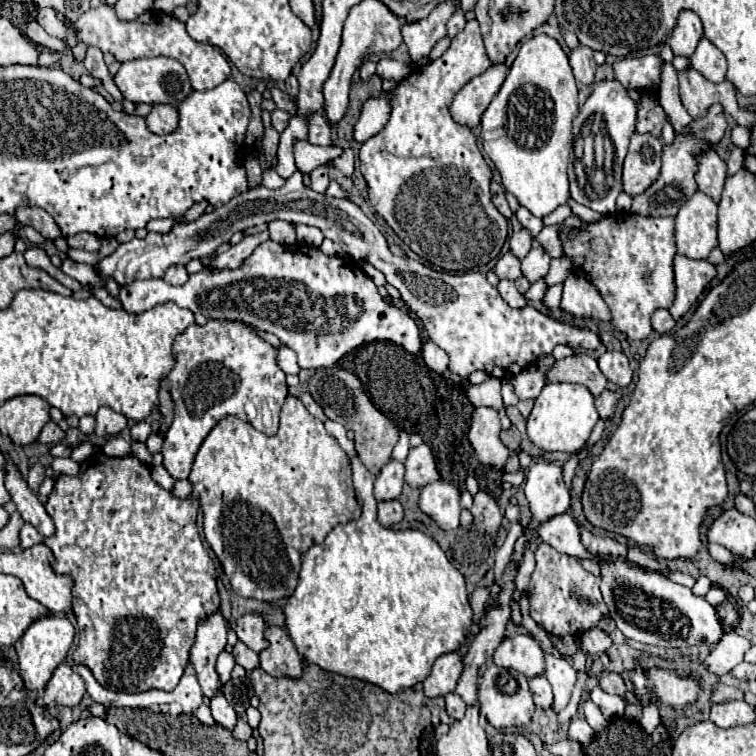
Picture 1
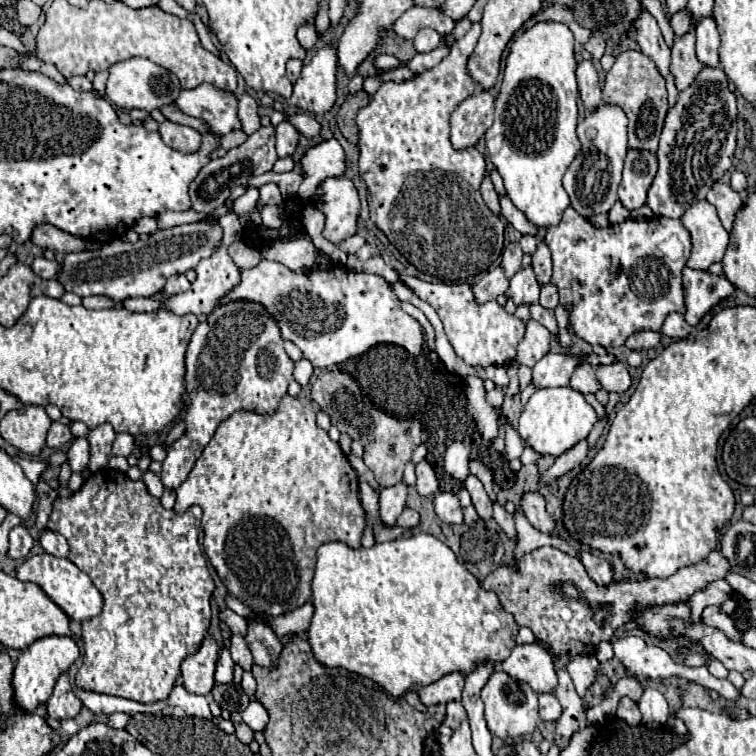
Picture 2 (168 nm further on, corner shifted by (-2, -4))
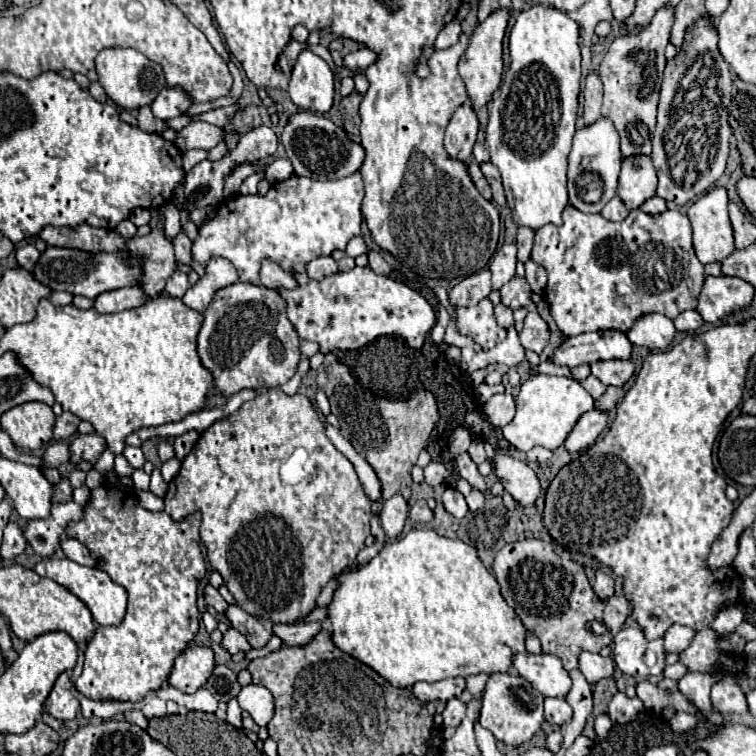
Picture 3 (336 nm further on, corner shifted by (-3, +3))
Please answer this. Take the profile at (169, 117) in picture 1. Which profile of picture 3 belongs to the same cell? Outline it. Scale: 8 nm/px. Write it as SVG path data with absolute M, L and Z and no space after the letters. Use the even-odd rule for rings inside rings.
M198 121L198 123L190 123L182 131L178 131L176 145L178 145L180 151L186 151L186 149L206 149L206 151L210 151L212 147L216 147L222 141L224 141L224 131L220 127Z

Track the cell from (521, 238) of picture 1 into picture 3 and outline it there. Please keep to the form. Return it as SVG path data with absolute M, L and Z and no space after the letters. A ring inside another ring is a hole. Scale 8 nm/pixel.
M502 245L488 263L492 271L492 289L500 289L516 273L516 245Z

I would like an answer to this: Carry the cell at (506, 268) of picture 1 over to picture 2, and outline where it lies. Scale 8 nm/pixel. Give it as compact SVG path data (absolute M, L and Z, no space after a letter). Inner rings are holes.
M495 266L473 286L473 294L475 300L483 304L487 300L495 300L499 294L505 294L507 288L509 288L509 278L503 274L501 266Z

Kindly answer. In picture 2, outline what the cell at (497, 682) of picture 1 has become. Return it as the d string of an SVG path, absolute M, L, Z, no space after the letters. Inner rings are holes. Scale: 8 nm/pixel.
M493 672L485 688L481 690L481 698L485 702L485 720L487 728L491 734L507 740L507 738L517 738L517 736L529 736L535 732L537 722L539 722L539 712L537 712L537 694L529 684L519 682L511 678L507 672Z

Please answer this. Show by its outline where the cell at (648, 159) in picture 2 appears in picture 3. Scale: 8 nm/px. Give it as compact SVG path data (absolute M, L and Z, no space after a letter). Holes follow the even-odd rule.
M634 155L622 161L622 173L618 183L618 197L628 209L640 207L644 201L656 195L656 173L650 157Z

